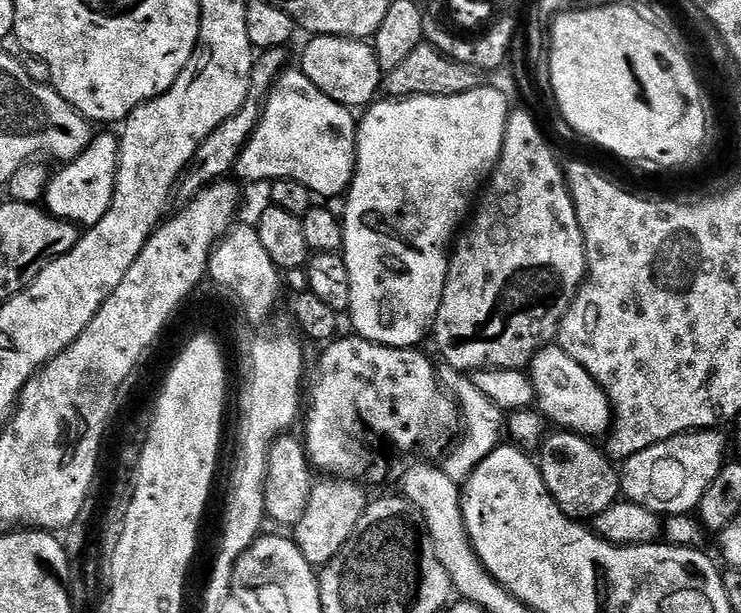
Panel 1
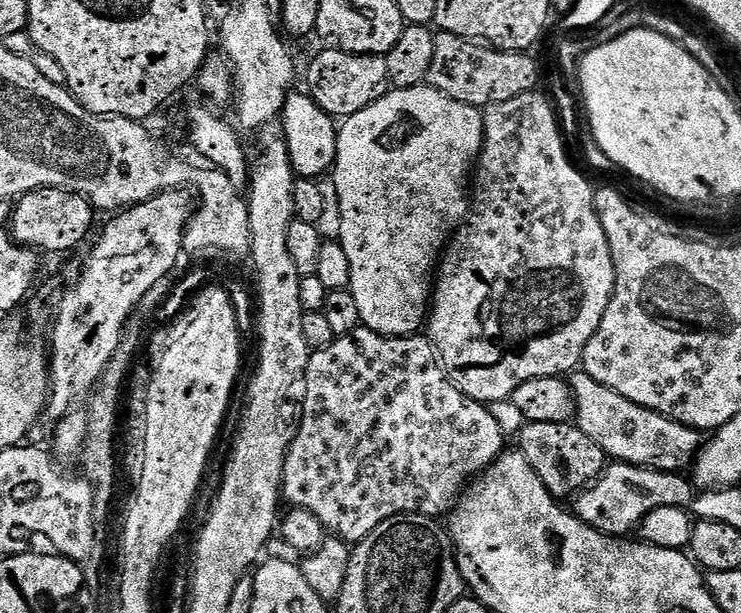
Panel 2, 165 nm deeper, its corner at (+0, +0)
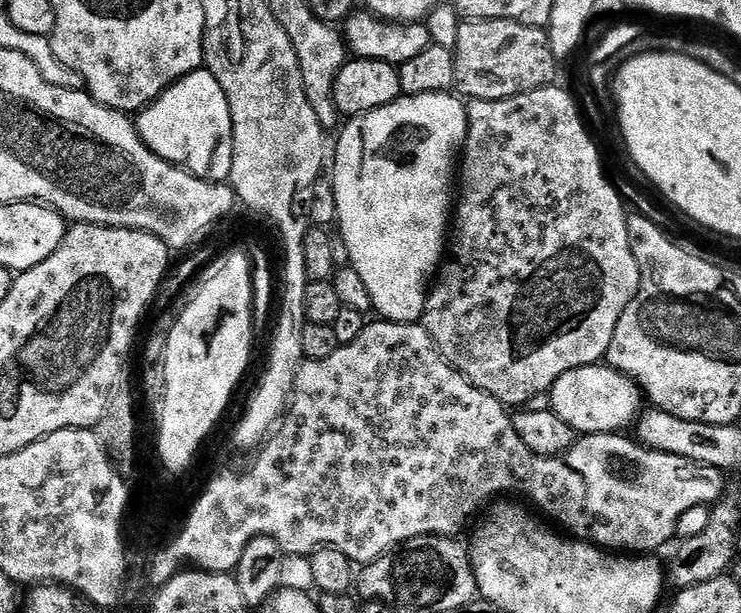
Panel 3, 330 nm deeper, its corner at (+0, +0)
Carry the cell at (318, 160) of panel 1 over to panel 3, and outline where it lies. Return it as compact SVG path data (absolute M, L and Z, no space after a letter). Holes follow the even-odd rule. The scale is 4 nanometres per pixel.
M202 67L182 77L176 84L170 85L166 91L147 108L135 117L134 123L142 142L155 156L166 162L185 168L203 180L224 182L232 175L232 119L230 118L230 102L226 102L226 94L222 86L218 86L218 78Z

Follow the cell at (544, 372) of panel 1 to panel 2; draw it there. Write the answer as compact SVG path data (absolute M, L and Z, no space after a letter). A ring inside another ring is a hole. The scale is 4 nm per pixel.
M583 370L571 373L570 383L572 395L576 398L574 423L582 430L582 434L586 434L586 438L591 438L592 441L598 442L598 446L602 446L605 457L622 464L633 464L639 468L653 468L656 472L674 473L687 469L695 461L696 454L702 447L701 433L697 429L688 428L687 425L679 424L662 414L651 412L649 408L638 406L630 402L630 398L622 398L622 394L610 390L610 386L602 386L602 382L594 382L594 378L590 378Z

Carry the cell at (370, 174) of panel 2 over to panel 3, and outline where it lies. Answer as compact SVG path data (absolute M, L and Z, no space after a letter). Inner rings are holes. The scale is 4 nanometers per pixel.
M452 92L417 96L401 95L399 100L368 112L365 116L351 117L339 132L340 141L336 144L336 165L332 168L330 179L334 186L334 198L338 198L336 215L338 229L340 228L338 236L345 240L346 248L349 250L349 265L354 270L358 270L366 290L370 290L372 307L377 317L392 320L395 324L415 324L424 315L429 291L442 267L442 261L446 256L446 245L450 240L450 221L454 216L454 185L458 180L458 161L461 159L464 139L468 133L468 110L465 101Z

